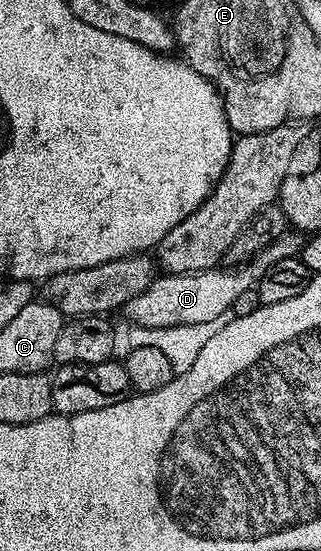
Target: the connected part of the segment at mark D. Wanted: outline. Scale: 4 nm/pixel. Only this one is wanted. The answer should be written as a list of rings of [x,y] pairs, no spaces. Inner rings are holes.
[[[299,231],[283,233],[267,242],[254,258],[238,267],[216,267],[206,269],[203,273],[173,273],[156,276],[154,281],[137,295],[137,299],[129,299],[125,306],[125,314],[141,329],[178,329],[188,325],[210,326],[210,321],[218,322],[226,309],[230,310],[235,302],[244,296],[243,293],[252,288],[259,277],[278,261],[298,258],[303,250],[304,234]]]

